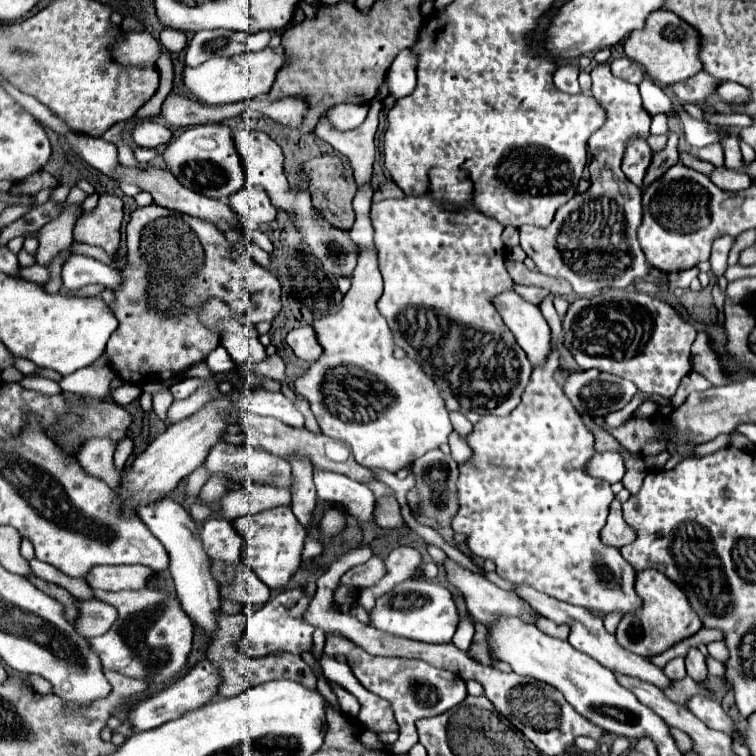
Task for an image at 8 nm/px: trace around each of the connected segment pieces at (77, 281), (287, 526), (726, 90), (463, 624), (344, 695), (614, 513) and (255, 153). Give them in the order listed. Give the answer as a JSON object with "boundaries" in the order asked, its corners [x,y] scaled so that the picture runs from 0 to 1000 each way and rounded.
{"boundaries":[[[[98,336],[85,347],[82,370],[85,381],[90,384],[103,384],[114,376],[135,376],[143,381],[153,381],[161,376],[161,362],[124,341]]],[[[368,669],[368,672],[357,672],[349,677],[333,680],[333,683],[320,683],[315,688],[310,688],[307,693],[325,717],[325,725],[320,728],[323,746],[333,757],[339,757],[339,762],[354,778],[360,778],[360,780],[376,778],[399,743],[399,725],[402,725],[402,714],[405,714],[405,704],[397,696],[397,690],[392,688],[392,683],[386,680],[384,669]]],[[[966,108],[952,111],[947,124],[952,132],[960,132],[960,138],[989,138],[995,132],[992,122],[987,122],[981,111],[966,111]]],[[[624,817],[608,820],[598,849],[610,860],[619,860],[627,841],[627,823]]],[[[435,901],[435,906],[440,911],[440,915],[444,918],[444,921],[448,919],[446,923],[451,939],[458,944],[464,944],[462,946],[464,948],[471,948],[476,939],[476,933],[471,923],[439,901]]],[[[817,661],[808,665],[807,683],[804,683],[804,690],[794,709],[796,709],[799,720],[815,722],[815,725],[820,725],[823,720],[833,720],[841,712],[841,704],[823,685],[823,669]]],[[[317,167],[312,175],[310,175],[310,188],[312,188],[312,196],[320,206],[320,214],[323,214],[323,225],[325,225],[325,235],[328,235],[328,243],[331,246],[344,246],[352,251],[352,257],[357,259],[362,275],[378,280],[386,291],[386,296],[394,302],[397,307],[397,317],[410,328],[410,333],[426,347],[426,354],[429,360],[444,370],[450,365],[458,365],[458,368],[466,368],[466,357],[471,354],[471,323],[463,317],[463,310],[458,304],[450,304],[450,302],[442,302],[442,307],[431,307],[431,302],[426,296],[418,294],[418,286],[413,280],[413,270],[410,270],[410,257],[394,257],[384,249],[378,233],[376,233],[376,204],[373,204],[373,196],[357,183],[352,180],[349,175],[341,175],[341,172],[331,172],[325,167]]]]}

